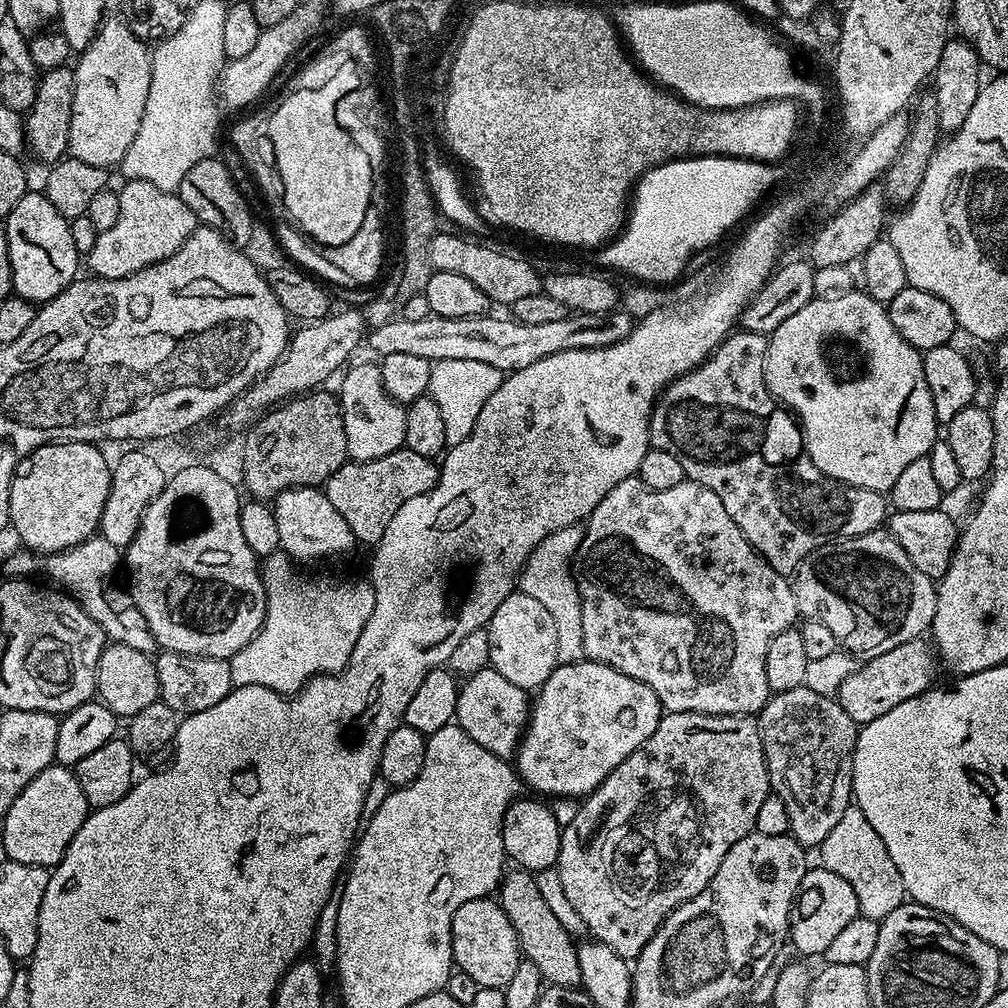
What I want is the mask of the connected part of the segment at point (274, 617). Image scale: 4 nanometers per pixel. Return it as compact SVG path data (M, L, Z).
M283 550L263 557L262 560L262 575L264 577L264 593L268 599L266 606L266 614L262 626L258 630L258 634L254 634L254 638L250 638L250 642L246 642L246 646L242 646L242 650L238 650L238 654L234 654L231 658L232 665L232 683L235 687L242 686L266 686L275 692L285 694L295 694L308 683L314 676L321 674L338 674L348 664L350 654L354 650L354 646L358 642L358 638L362 634L362 630L366 626L366 622L370 618L370 614L376 605L376 592L372 588L371 583L367 579L364 580L340 580L335 584L332 580L315 580L312 576L303 576L296 568L292 557L287 556Z

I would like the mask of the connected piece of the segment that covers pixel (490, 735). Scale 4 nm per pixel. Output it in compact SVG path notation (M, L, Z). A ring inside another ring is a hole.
M487 666L467 677L459 685L455 723L459 724L482 750L490 750L495 756L511 757L528 727L530 696L527 691L514 686L509 679L502 678L495 669Z

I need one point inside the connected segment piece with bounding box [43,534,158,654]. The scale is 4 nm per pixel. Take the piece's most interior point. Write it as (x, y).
(74, 571)

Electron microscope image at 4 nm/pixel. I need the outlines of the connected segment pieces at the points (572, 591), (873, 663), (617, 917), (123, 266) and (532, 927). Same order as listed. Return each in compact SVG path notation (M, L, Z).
M580 526L563 528L550 534L532 551L518 577L519 591L542 602L554 618L558 634L557 658L560 664L576 664L585 659L582 646L582 606L574 575L576 551L583 537L584 529Z
M927 639L902 642L902 646L894 646L894 650L886 650L886 654L867 657L857 671L842 682L838 702L857 726L869 724L874 718L882 718L882 714L894 710L894 706L933 687L936 668L938 657Z
M670 712L661 715L658 726L650 738L634 754L630 754L612 771L593 792L583 797L580 809L572 816L569 824L563 825L560 833L560 853L556 868L560 872L560 888L564 891L564 900L580 915L580 920L589 928L595 939L601 940L614 954L618 954L629 962L635 961L642 954L646 942L654 938L654 934L662 926L662 922L678 906L694 899L718 874L718 866L722 866L722 858L730 854L730 846L742 838L746 838L756 827L758 809L770 795L766 758L762 750L759 723L752 716L711 716L701 712Z
M130 180L123 186L125 188L119 189L118 192L120 201L118 218L114 221L114 226L110 226L110 230L105 232L97 232L94 250L86 254L86 268L92 271L89 273L102 280L126 278L138 270L149 268L159 260L165 260L167 256L177 252L186 242L186 238L190 238L192 231L198 227L197 218L190 210L190 206L186 206L186 202L182 202L182 198L176 192L158 190L158 186L141 180Z
M523 870L505 871L498 889L500 909L510 918L514 926L514 934L518 934L518 942L523 959L534 962L540 972L541 981L548 984L577 987L580 984L581 970L578 968L577 943L564 928L562 921L556 917L554 909L548 905L542 889L536 885L537 877Z

